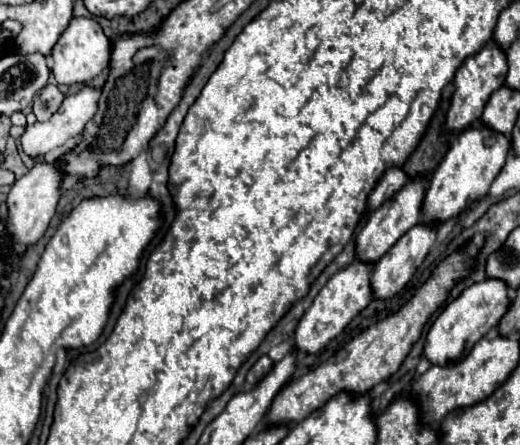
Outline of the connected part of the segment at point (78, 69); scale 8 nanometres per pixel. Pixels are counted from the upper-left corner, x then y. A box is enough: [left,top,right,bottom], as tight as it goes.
[51,17,111,87]

